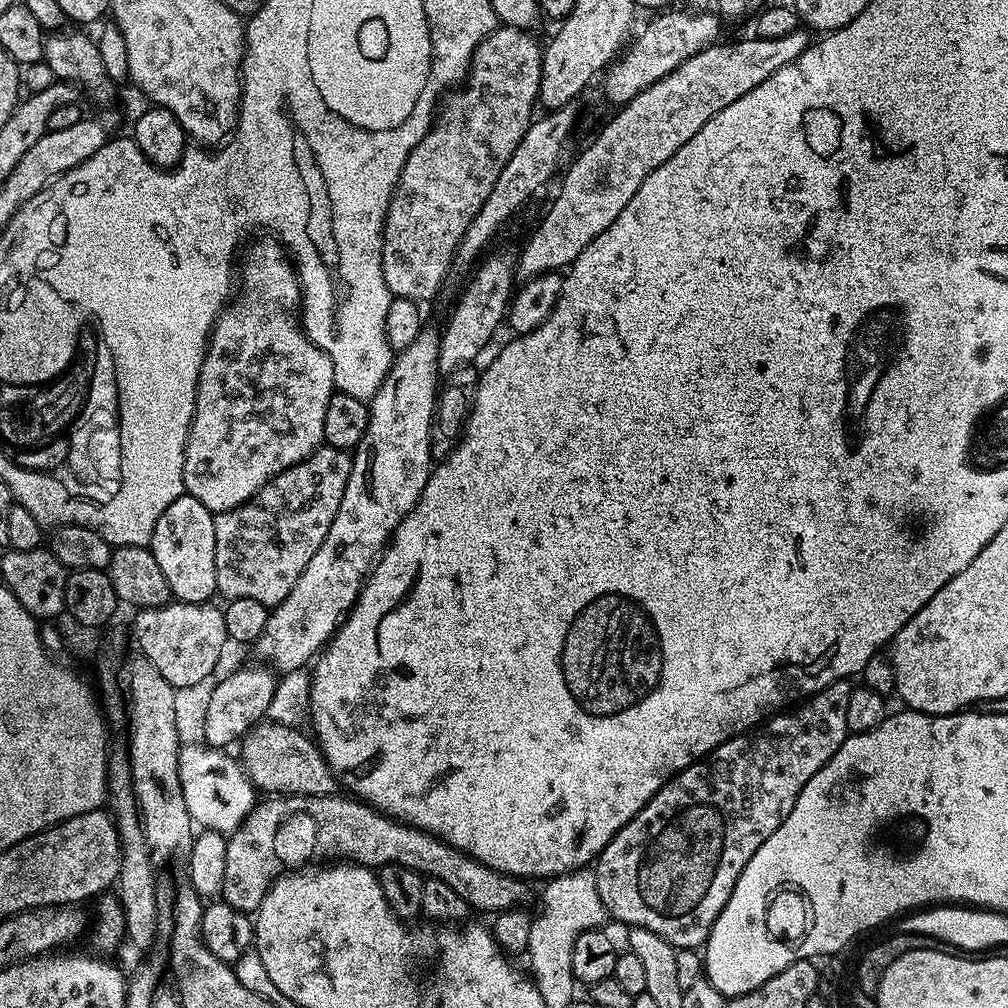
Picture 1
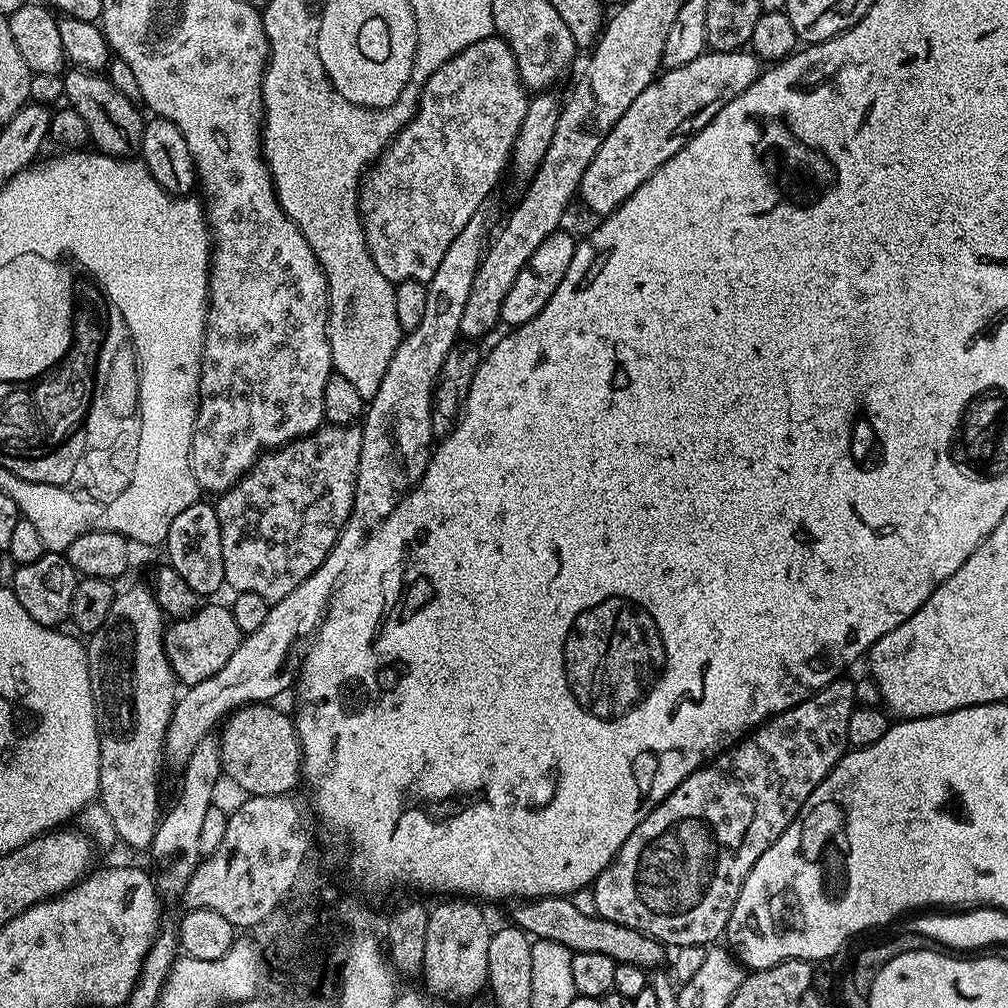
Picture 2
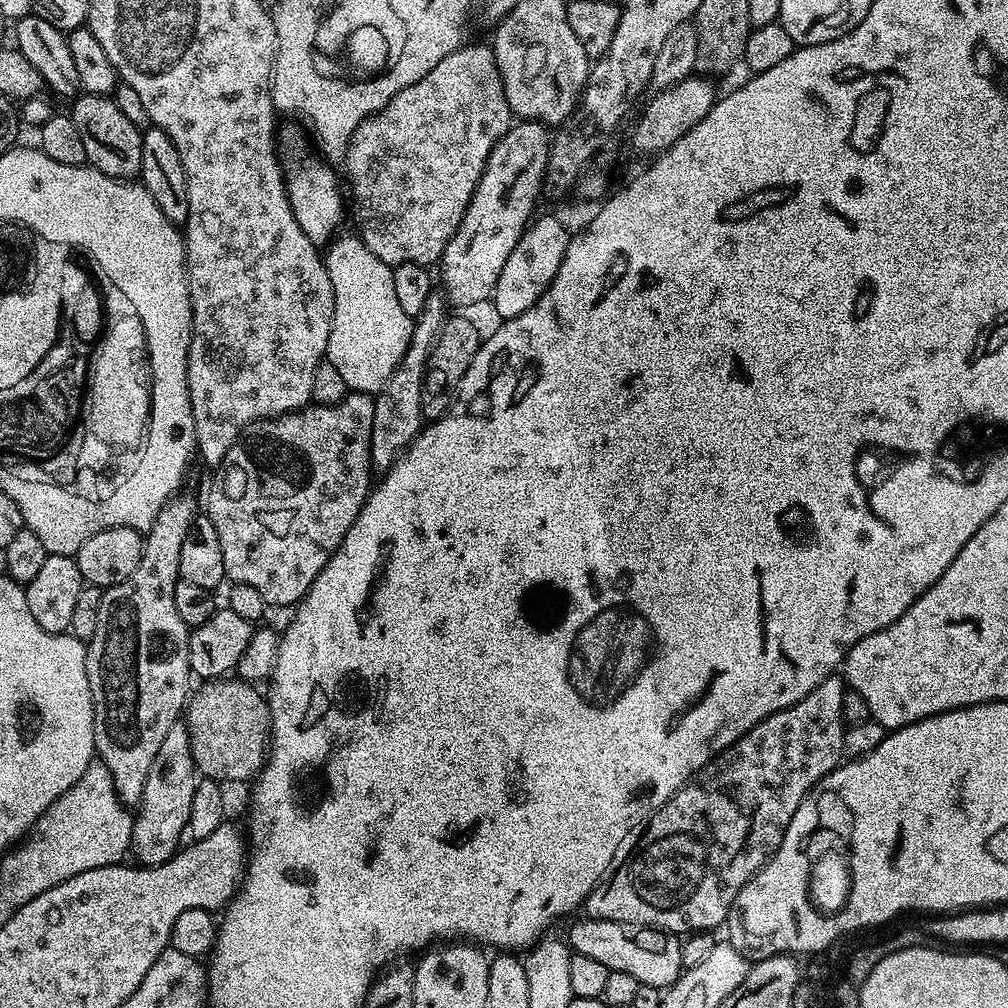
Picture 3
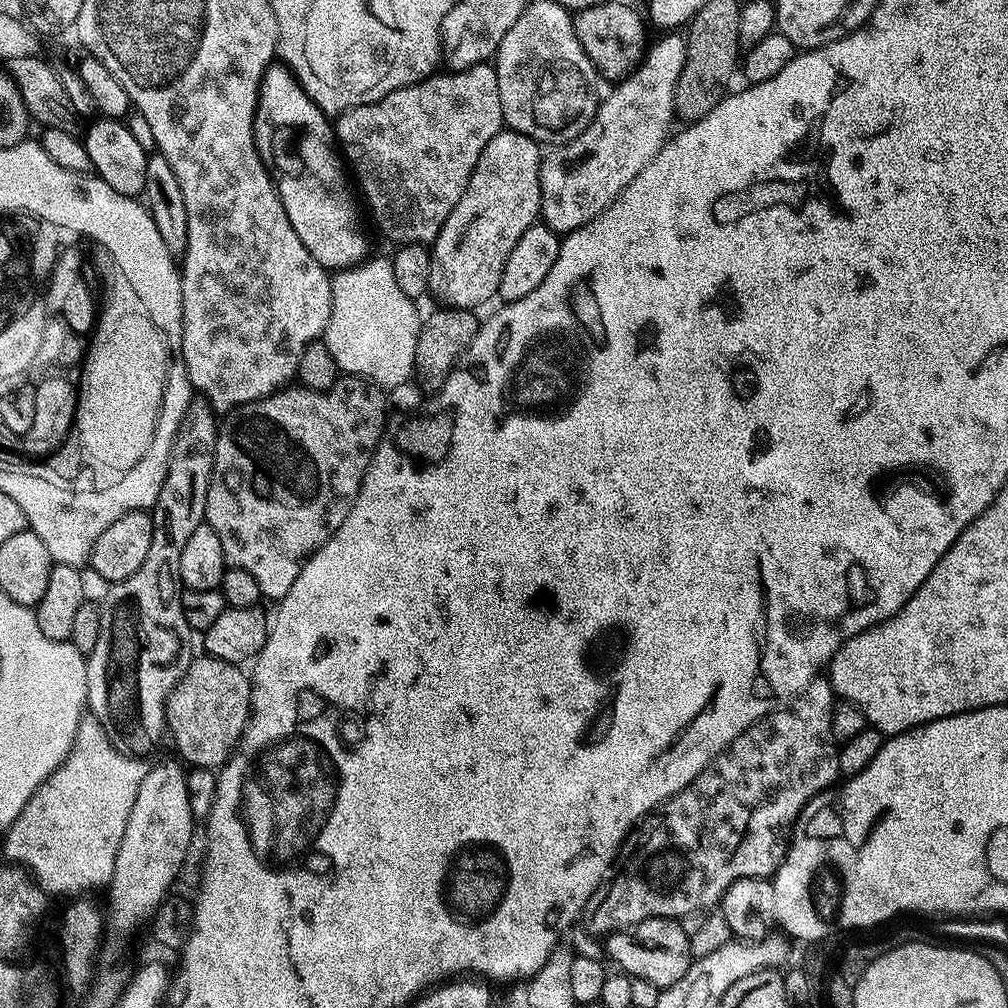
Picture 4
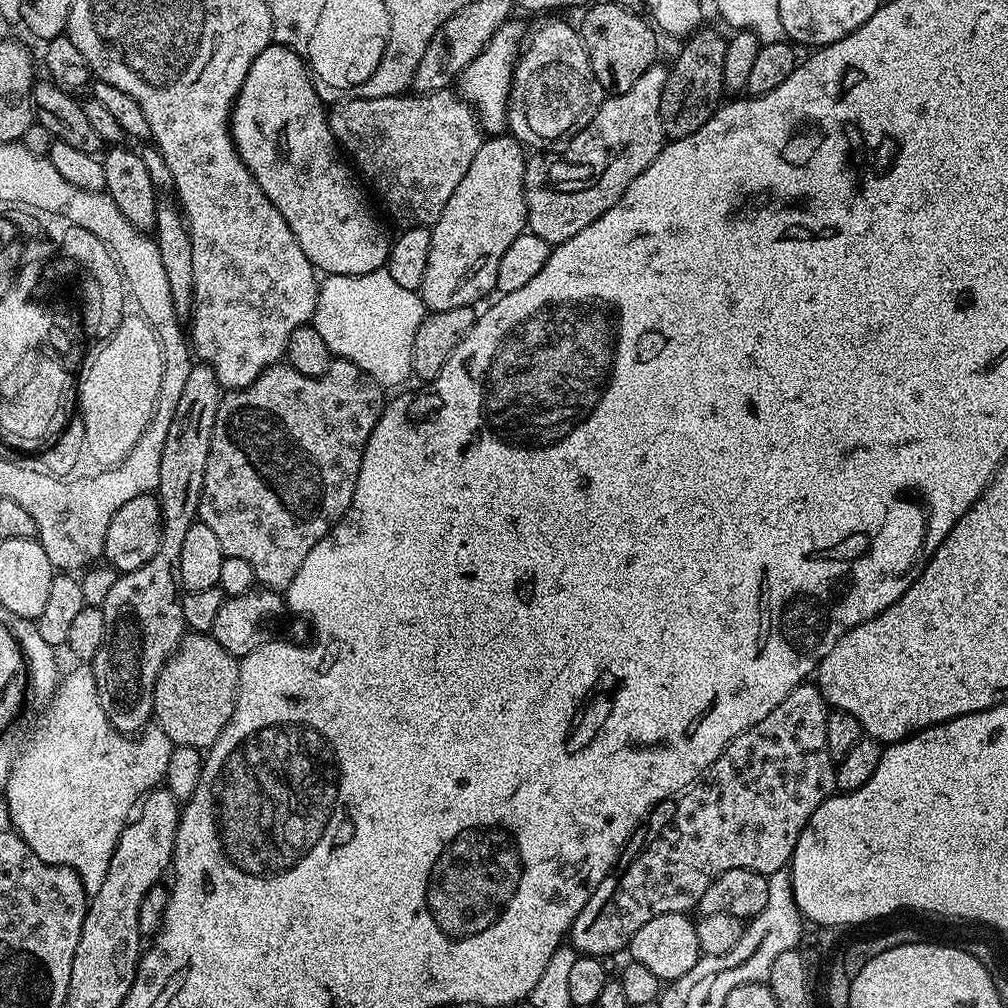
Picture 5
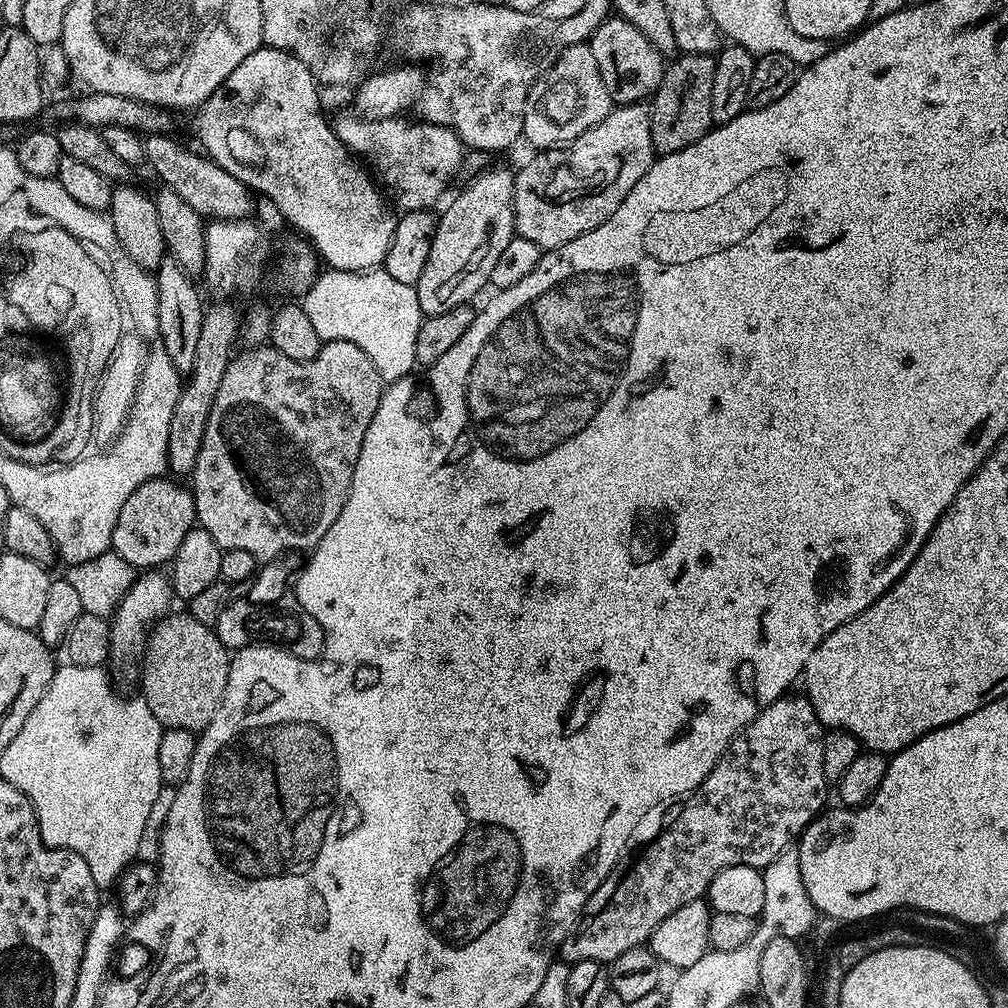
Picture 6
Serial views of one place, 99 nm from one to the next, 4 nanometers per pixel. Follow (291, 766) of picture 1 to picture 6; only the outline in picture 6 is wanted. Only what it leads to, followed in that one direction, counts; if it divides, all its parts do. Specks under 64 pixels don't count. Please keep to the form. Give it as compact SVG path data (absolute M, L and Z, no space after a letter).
M187 611L175 612L152 625L152 631L148 634L148 644L144 648L144 663L138 684L139 687L144 687L142 699L148 703L160 725L164 728L181 728L199 734L204 731L210 718L214 718L222 702L222 694L226 690L230 652L209 625L198 622L198 618L189 616Z

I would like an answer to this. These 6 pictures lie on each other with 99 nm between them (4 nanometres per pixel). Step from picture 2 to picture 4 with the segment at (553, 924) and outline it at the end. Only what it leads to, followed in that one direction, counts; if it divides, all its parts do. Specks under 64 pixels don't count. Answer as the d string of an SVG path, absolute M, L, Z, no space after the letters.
M676 918L663 920L643 920L633 928L623 928L621 932L611 933L607 937L608 956L613 960L619 971L627 972L637 980L654 982L661 990L674 986L688 972L694 959L688 941L690 932L683 928L681 921Z

